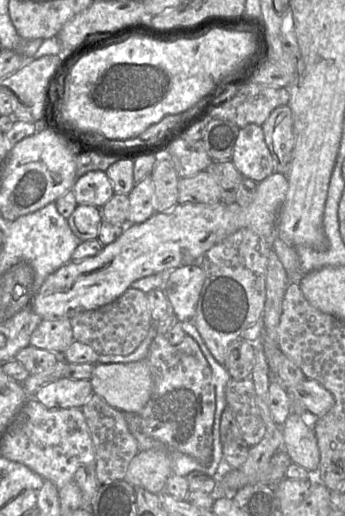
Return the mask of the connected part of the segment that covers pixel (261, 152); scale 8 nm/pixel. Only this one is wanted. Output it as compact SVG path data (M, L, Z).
M249 124L240 128L231 161L243 177L257 183L274 172L274 160L260 125Z

